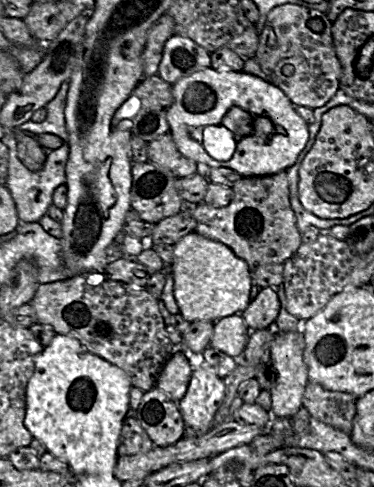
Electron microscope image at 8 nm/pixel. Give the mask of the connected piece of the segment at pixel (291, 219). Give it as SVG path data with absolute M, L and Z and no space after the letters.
M280 171L278 173L267 176L243 177L237 184L235 184L235 186L233 187L233 192L234 192L233 200L228 206L223 208L212 207L206 204L205 202L197 205L186 205L186 206L191 206L191 214L196 220L195 232L206 238L224 243L225 245L230 247L232 251L236 254L236 256L245 260L248 263L250 270L251 267L256 267L261 264L270 264L270 263L284 264L289 258L291 258L294 255L294 253L297 251L299 246L302 244L302 237L301 237L302 234L297 227L296 216L290 203L289 181L286 171Z

